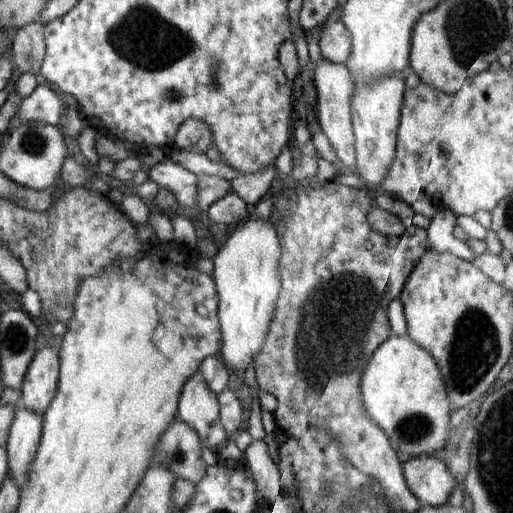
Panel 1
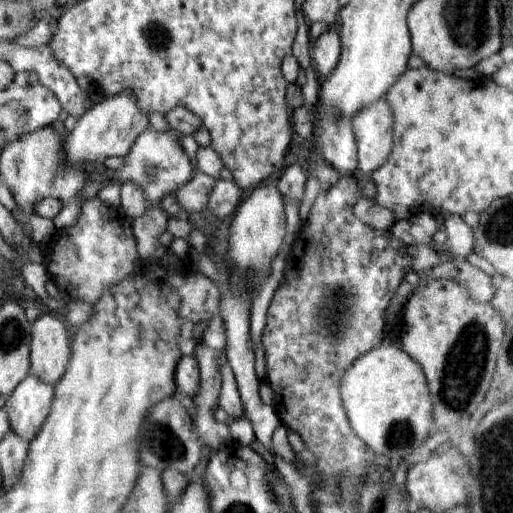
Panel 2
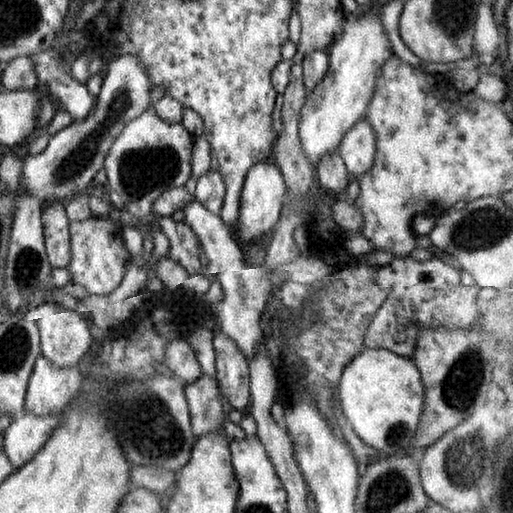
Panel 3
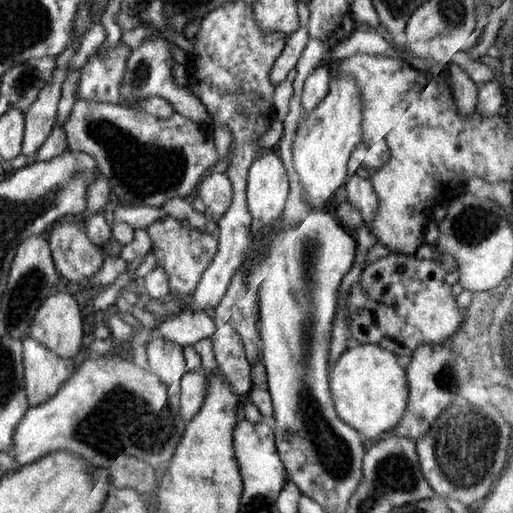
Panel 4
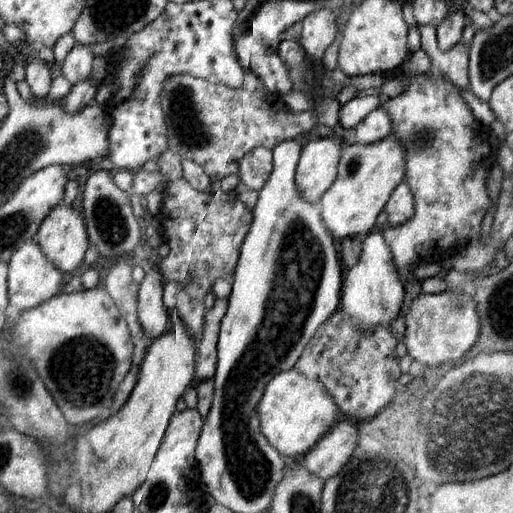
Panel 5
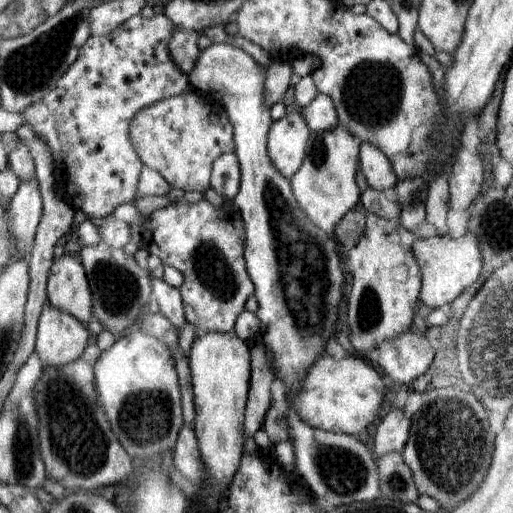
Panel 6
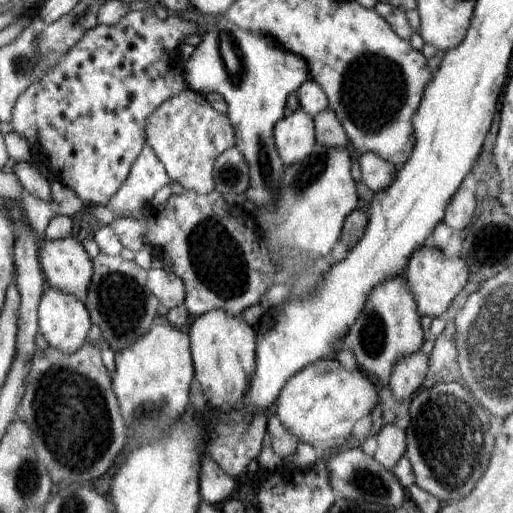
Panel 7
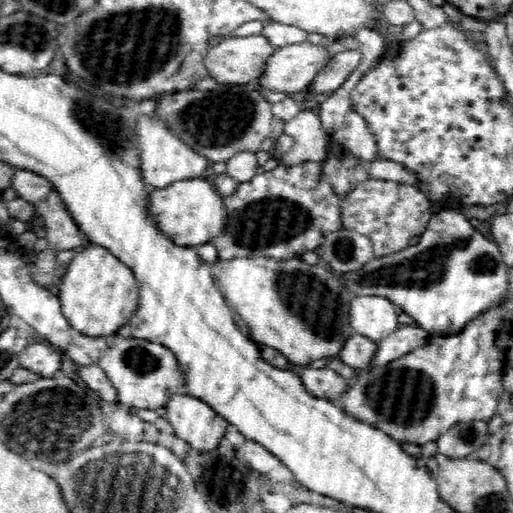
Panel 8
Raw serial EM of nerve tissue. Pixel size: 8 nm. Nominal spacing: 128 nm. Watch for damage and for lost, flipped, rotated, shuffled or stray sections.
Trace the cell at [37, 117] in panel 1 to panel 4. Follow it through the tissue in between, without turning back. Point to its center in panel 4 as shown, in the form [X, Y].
[9, 135]

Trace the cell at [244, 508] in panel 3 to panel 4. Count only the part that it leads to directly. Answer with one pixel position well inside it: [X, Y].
[263, 474]

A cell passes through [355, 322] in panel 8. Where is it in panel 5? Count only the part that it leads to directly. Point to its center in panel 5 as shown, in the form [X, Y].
[318, 167]

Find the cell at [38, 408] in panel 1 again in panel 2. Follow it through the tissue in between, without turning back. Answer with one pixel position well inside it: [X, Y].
[51, 341]

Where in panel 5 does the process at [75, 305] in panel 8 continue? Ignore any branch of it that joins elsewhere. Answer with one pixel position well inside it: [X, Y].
[295, 412]

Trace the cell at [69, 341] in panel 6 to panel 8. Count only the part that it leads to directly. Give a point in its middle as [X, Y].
[235, 61]

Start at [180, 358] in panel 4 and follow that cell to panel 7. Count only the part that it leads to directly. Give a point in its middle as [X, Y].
[165, 284]

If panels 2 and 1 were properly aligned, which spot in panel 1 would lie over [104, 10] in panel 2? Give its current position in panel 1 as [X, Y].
[100, 18]

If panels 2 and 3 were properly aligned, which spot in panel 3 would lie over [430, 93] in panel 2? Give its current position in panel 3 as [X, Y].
[422, 94]

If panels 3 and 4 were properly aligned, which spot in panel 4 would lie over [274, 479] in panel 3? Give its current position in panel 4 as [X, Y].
[272, 472]

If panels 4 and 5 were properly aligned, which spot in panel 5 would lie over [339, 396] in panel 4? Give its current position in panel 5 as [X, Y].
[274, 414]

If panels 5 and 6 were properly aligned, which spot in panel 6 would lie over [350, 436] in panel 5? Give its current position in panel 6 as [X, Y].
[412, 396]

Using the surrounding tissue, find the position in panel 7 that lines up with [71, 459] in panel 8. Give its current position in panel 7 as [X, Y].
[485, 410]

